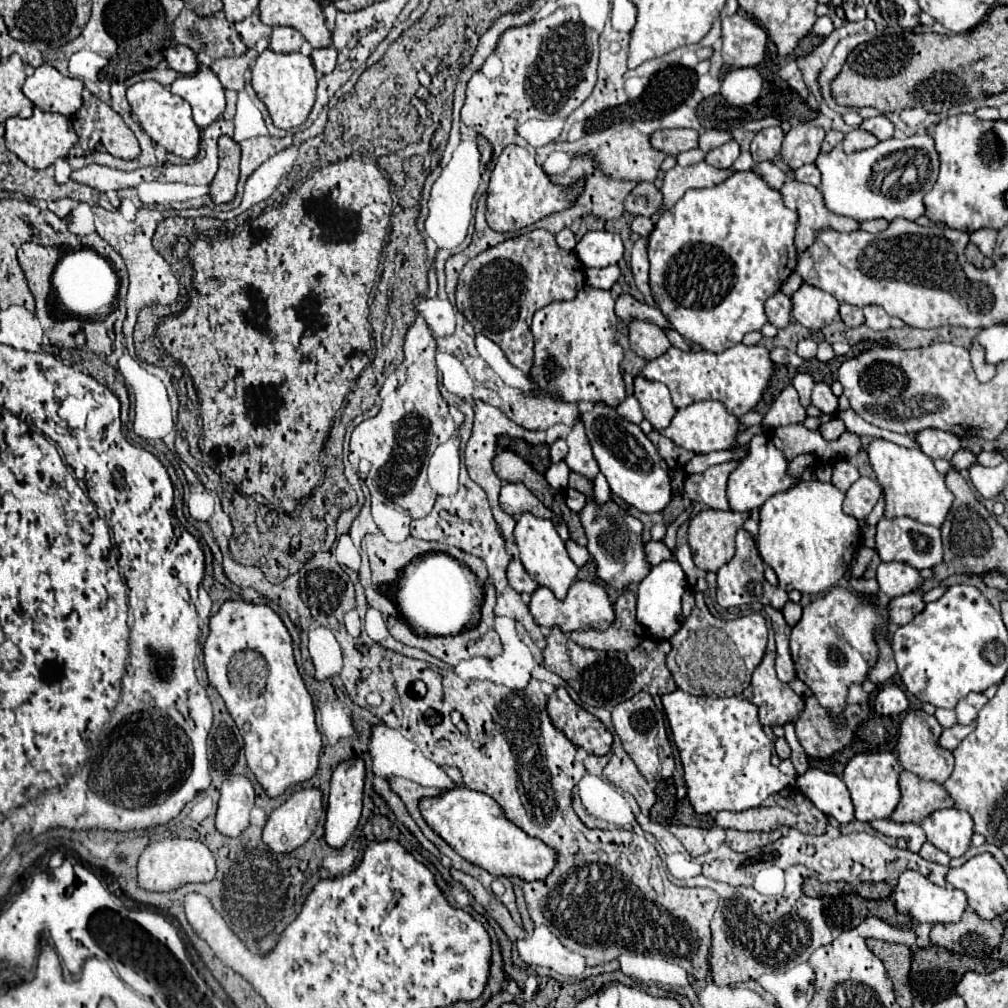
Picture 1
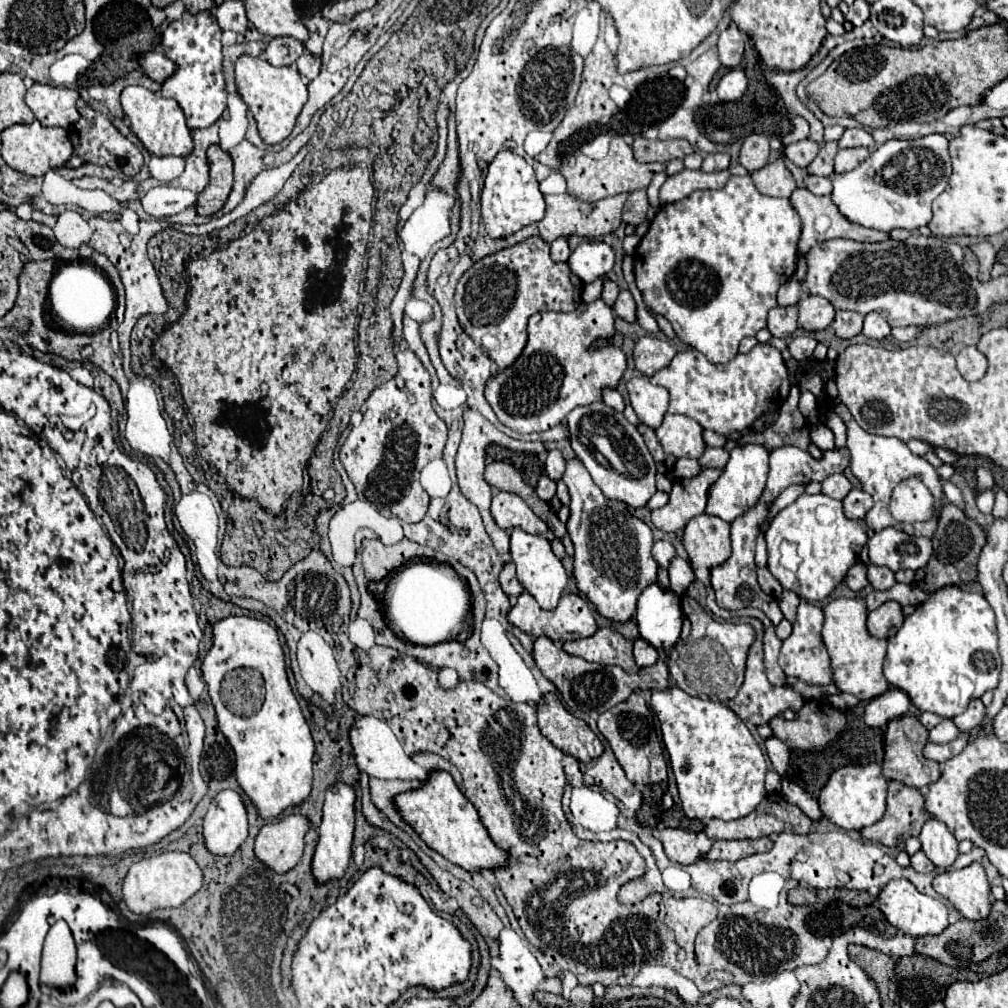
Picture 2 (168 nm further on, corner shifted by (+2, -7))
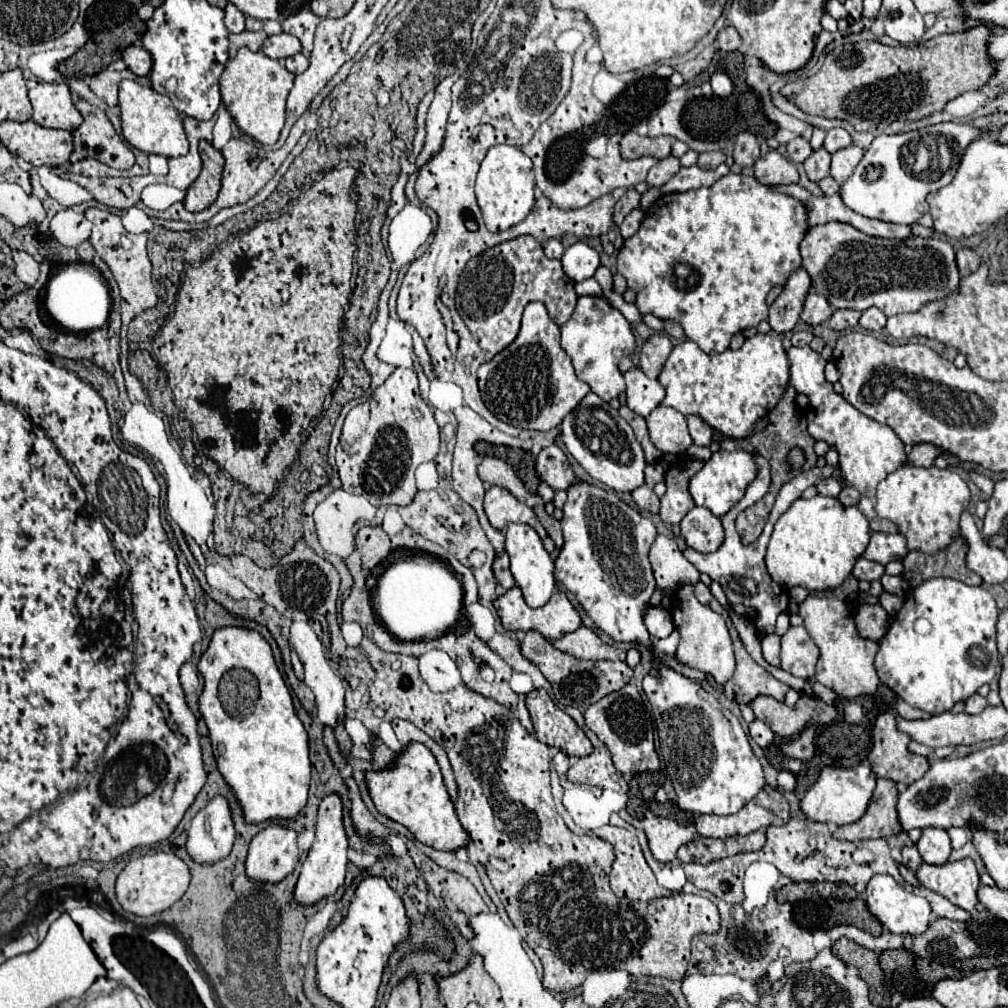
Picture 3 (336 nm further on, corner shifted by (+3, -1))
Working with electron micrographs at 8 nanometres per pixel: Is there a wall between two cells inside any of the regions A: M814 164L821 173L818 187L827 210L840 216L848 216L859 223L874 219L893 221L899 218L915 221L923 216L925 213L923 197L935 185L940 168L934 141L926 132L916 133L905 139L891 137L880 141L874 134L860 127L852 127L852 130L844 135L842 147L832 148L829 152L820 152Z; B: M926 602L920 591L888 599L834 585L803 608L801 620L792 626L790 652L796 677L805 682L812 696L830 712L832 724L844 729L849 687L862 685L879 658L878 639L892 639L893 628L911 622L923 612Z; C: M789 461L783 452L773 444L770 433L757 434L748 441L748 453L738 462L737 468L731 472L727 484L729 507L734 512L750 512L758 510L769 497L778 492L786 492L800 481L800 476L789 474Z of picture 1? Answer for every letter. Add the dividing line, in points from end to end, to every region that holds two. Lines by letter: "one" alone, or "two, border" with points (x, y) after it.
A: two, border (879, 140), (871, 147), (849, 153), (844, 151), (842, 147)
B: two, border (890, 599), (888, 603), (888, 617), (892, 628)
C: one

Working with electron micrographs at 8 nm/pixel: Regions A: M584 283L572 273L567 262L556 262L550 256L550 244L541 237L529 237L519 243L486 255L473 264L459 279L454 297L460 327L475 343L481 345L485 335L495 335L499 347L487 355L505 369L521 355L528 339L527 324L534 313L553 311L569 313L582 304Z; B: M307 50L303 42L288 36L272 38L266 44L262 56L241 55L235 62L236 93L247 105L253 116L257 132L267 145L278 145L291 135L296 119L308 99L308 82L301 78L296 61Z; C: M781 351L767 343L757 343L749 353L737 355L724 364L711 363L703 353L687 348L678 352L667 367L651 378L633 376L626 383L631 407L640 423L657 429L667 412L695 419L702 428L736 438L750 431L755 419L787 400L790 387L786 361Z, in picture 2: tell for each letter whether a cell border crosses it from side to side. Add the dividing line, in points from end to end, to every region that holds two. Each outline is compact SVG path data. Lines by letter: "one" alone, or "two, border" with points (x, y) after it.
A: one
B: two, border (261, 57), (275, 66), (295, 64)
C: two, border (650, 378), (654, 384), (659, 384), (668, 392), (668, 411)

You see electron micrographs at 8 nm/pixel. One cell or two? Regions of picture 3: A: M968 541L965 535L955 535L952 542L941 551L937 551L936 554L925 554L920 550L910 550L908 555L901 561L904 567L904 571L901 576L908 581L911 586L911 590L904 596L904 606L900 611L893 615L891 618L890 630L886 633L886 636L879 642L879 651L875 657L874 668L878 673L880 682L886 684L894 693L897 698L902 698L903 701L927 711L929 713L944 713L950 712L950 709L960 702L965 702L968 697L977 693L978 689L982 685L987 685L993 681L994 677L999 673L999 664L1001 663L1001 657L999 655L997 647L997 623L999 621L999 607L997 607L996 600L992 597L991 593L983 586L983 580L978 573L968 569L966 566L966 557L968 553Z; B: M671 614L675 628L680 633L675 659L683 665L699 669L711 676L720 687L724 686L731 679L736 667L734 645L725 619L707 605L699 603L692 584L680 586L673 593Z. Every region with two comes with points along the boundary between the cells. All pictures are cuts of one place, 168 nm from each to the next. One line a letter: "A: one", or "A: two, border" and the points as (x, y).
A: two, border (982, 586), (965, 584), (956, 578), (938, 576), (928, 578), (918, 586), (911, 588)
B: one

